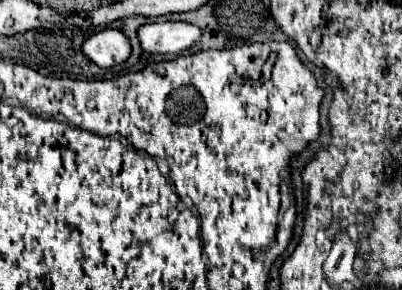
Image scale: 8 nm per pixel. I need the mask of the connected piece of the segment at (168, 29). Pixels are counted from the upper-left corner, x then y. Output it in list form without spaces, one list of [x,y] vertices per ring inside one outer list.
[[[154,22],[144,24],[138,30],[138,38],[144,50],[152,54],[178,54],[194,46],[202,36],[202,28],[190,22]]]

